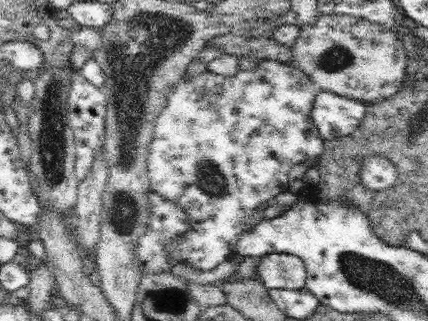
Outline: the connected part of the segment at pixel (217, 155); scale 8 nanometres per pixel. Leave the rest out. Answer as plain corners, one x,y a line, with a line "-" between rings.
260,60
255,67
250,67
248,70
238,70
235,75
223,76
222,74
214,74
209,70
196,74
191,79
182,78
170,91
166,100
166,105
162,108
160,114
155,121
154,135
149,145
149,152
147,155
147,170
149,175
149,182
151,190
158,193
166,200
178,204
188,214
188,224
190,227
178,235
168,247
168,258
174,261
186,262
194,268
201,270
214,269
223,261
230,258
236,253
235,247
240,239
240,236
245,232
243,223
246,218
249,218
251,213
261,206
264,201
275,198
283,192
289,191
288,172
294,165
304,163
308,158
318,158
324,151
324,139
316,129
312,119
312,108
319,90
310,76
306,75
296,66
290,63
284,63
277,60

